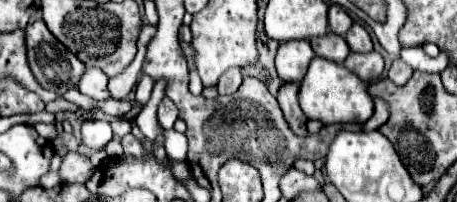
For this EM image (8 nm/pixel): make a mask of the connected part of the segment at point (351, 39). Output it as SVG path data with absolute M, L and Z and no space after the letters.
M354 23L350 27L350 31L346 33L346 43L350 45L350 49L354 53L370 53L372 51L372 39L360 23Z

